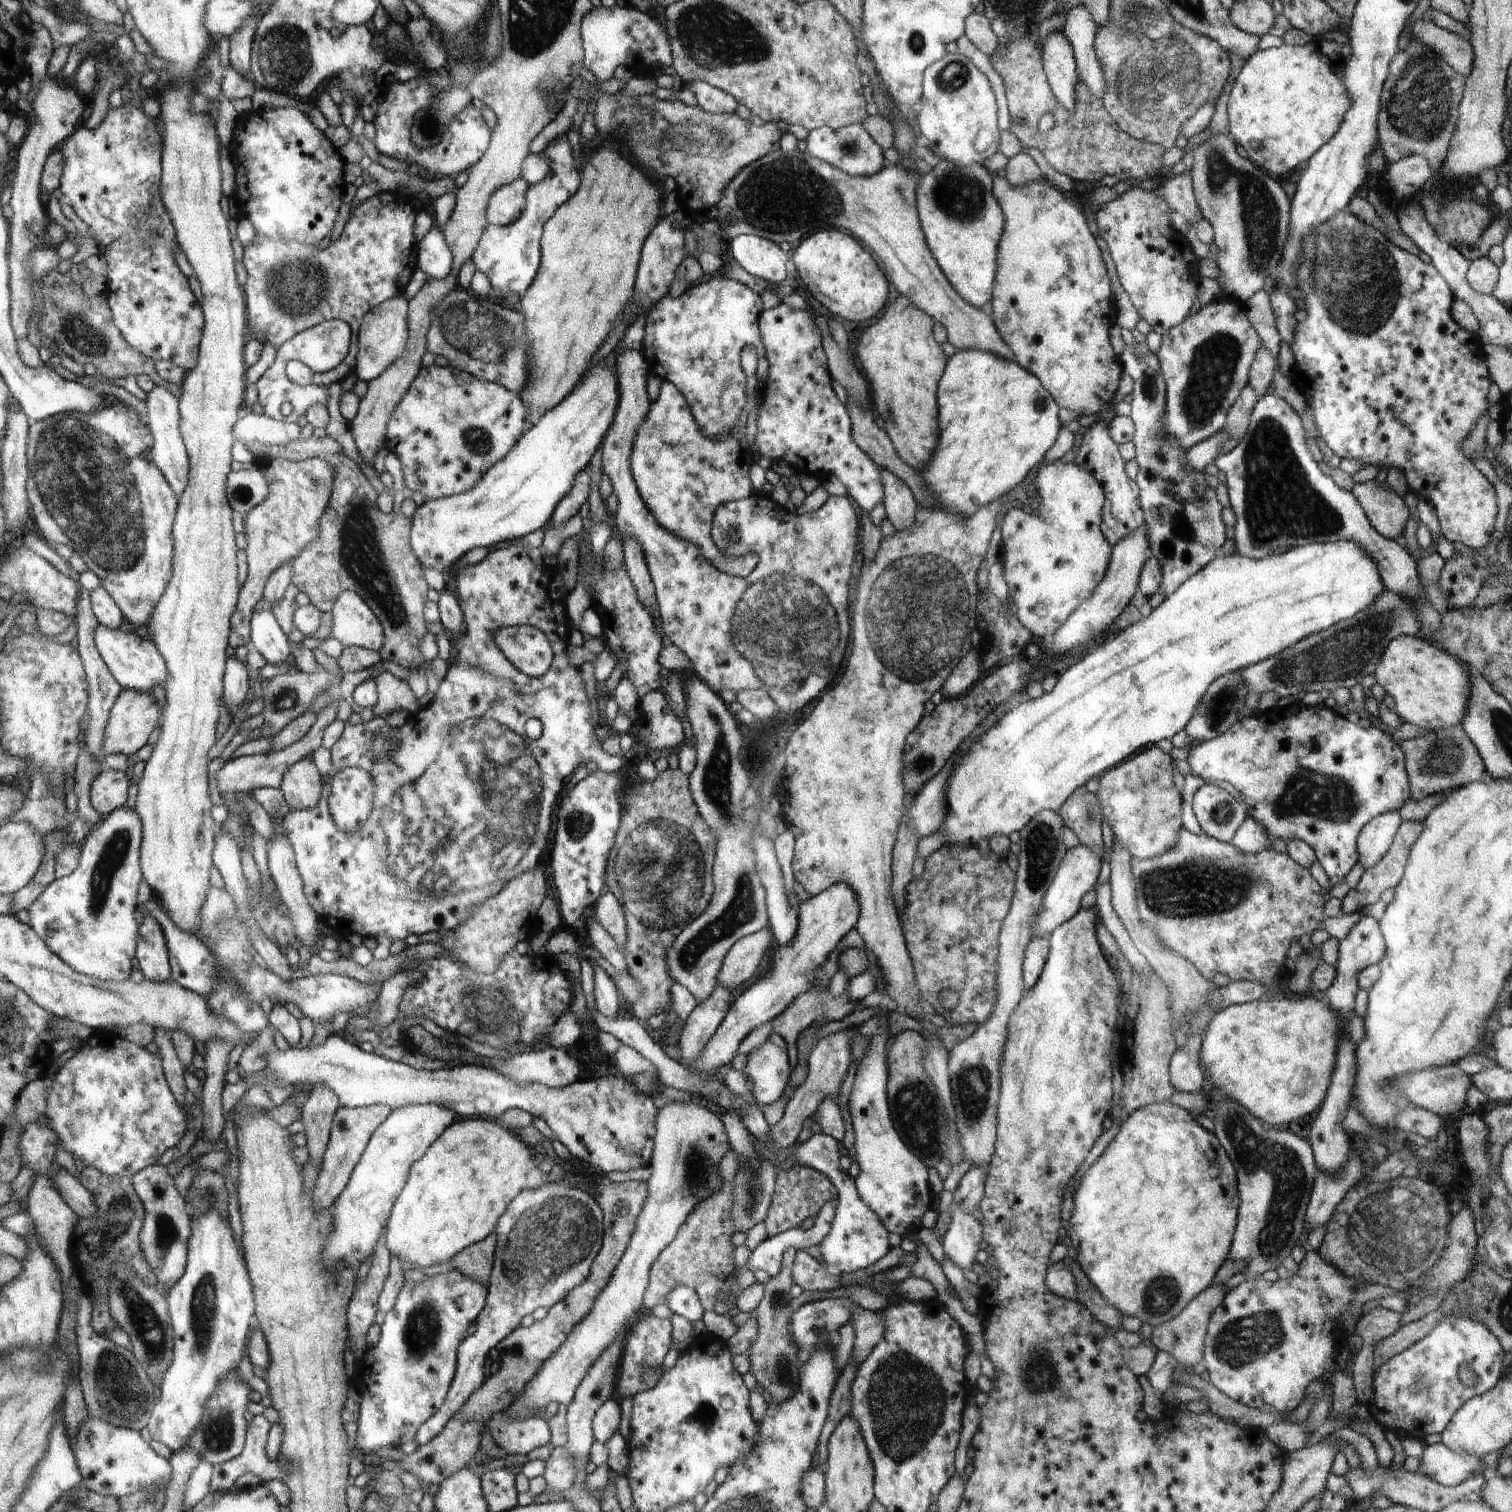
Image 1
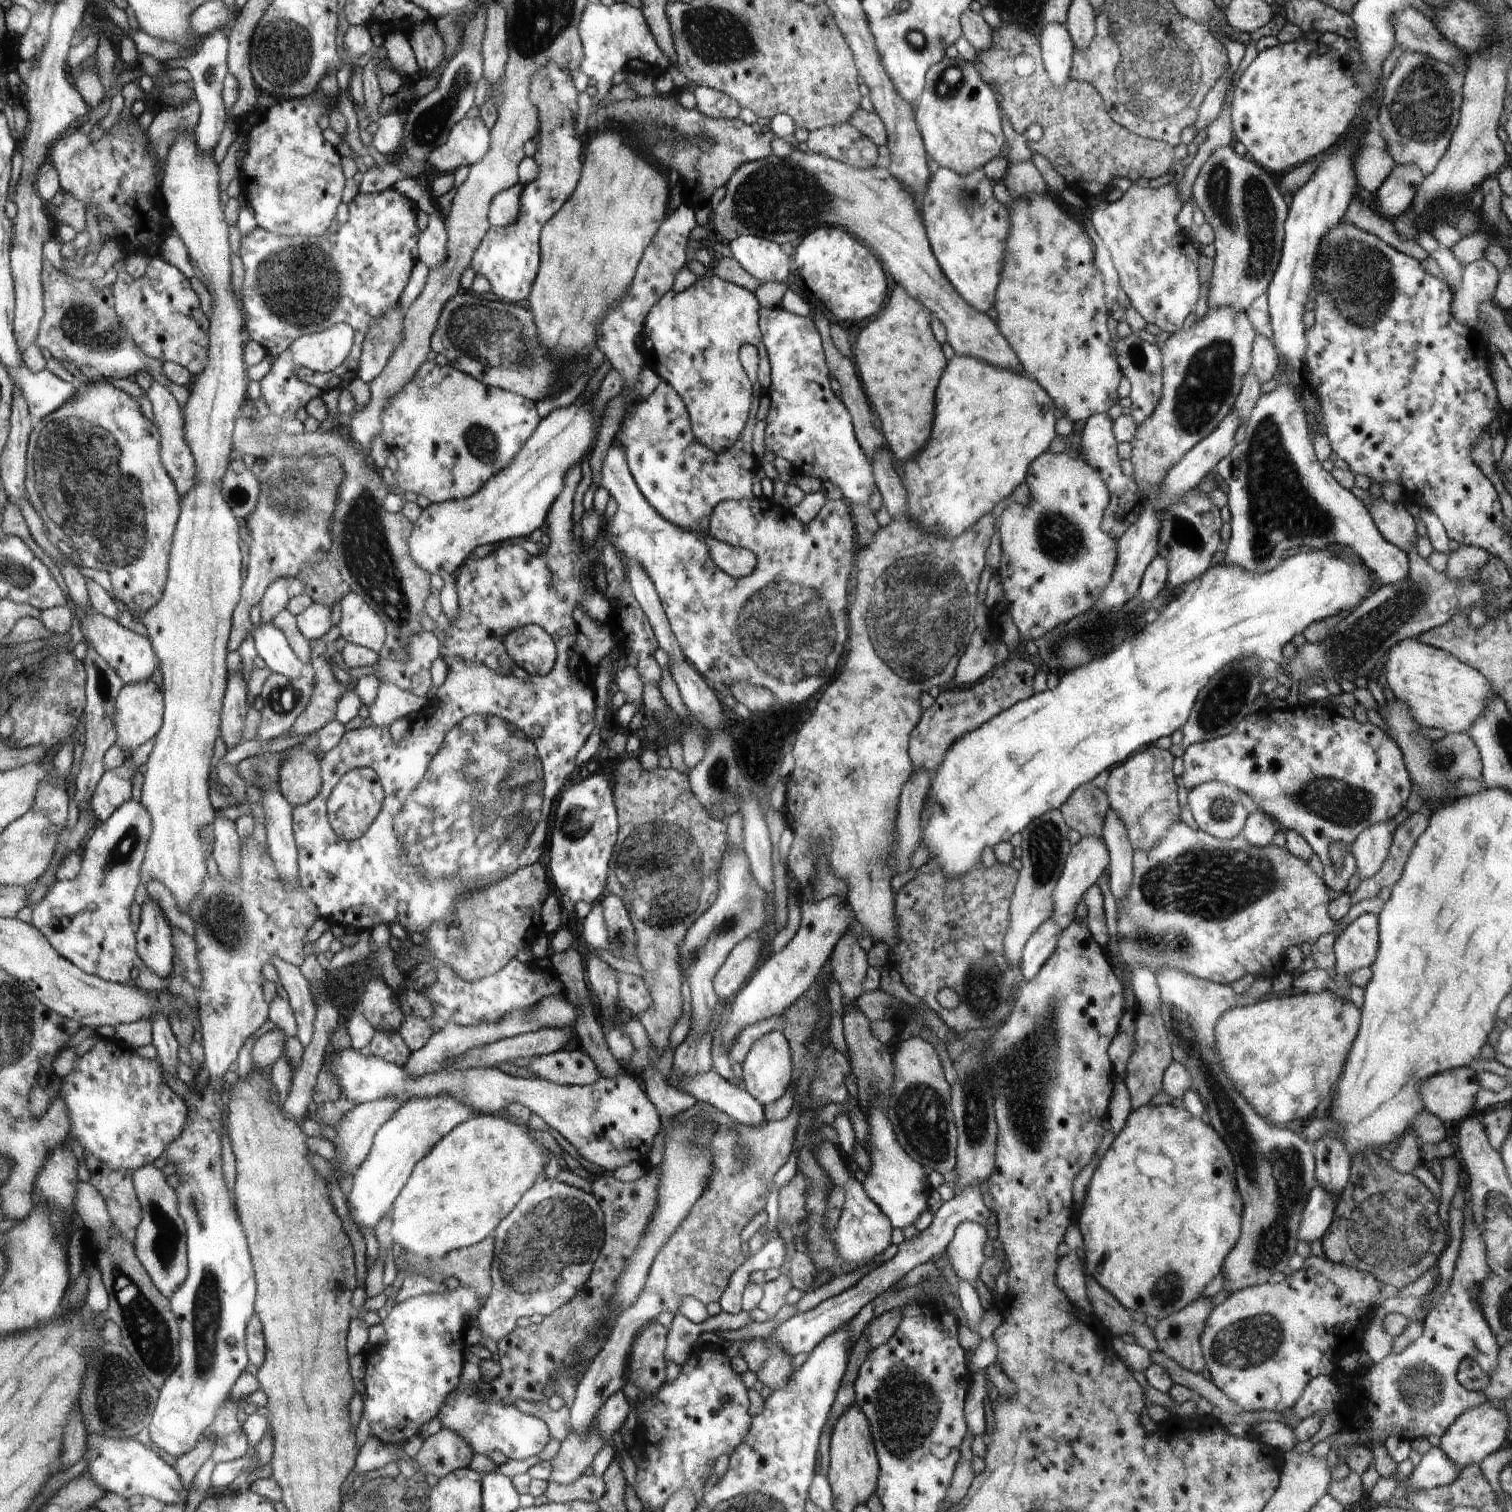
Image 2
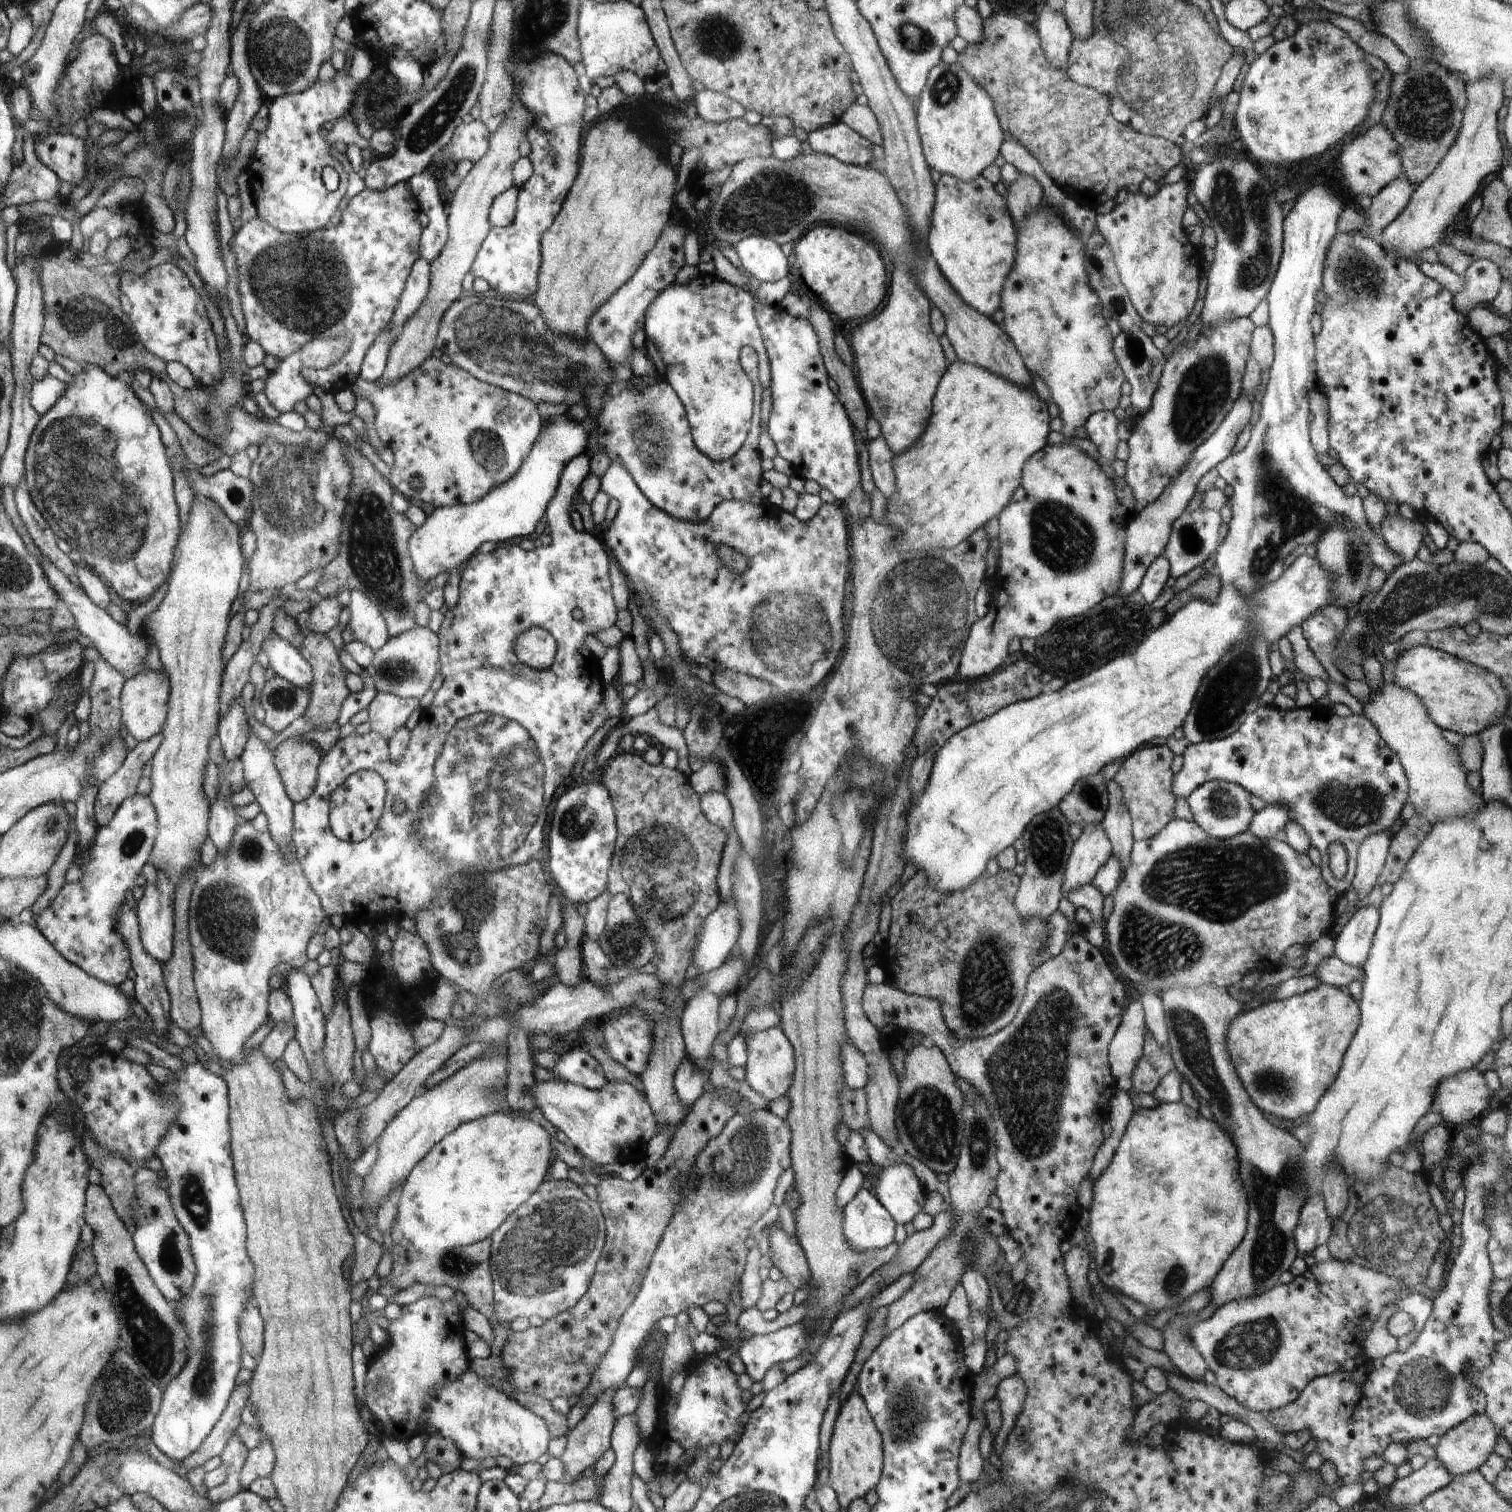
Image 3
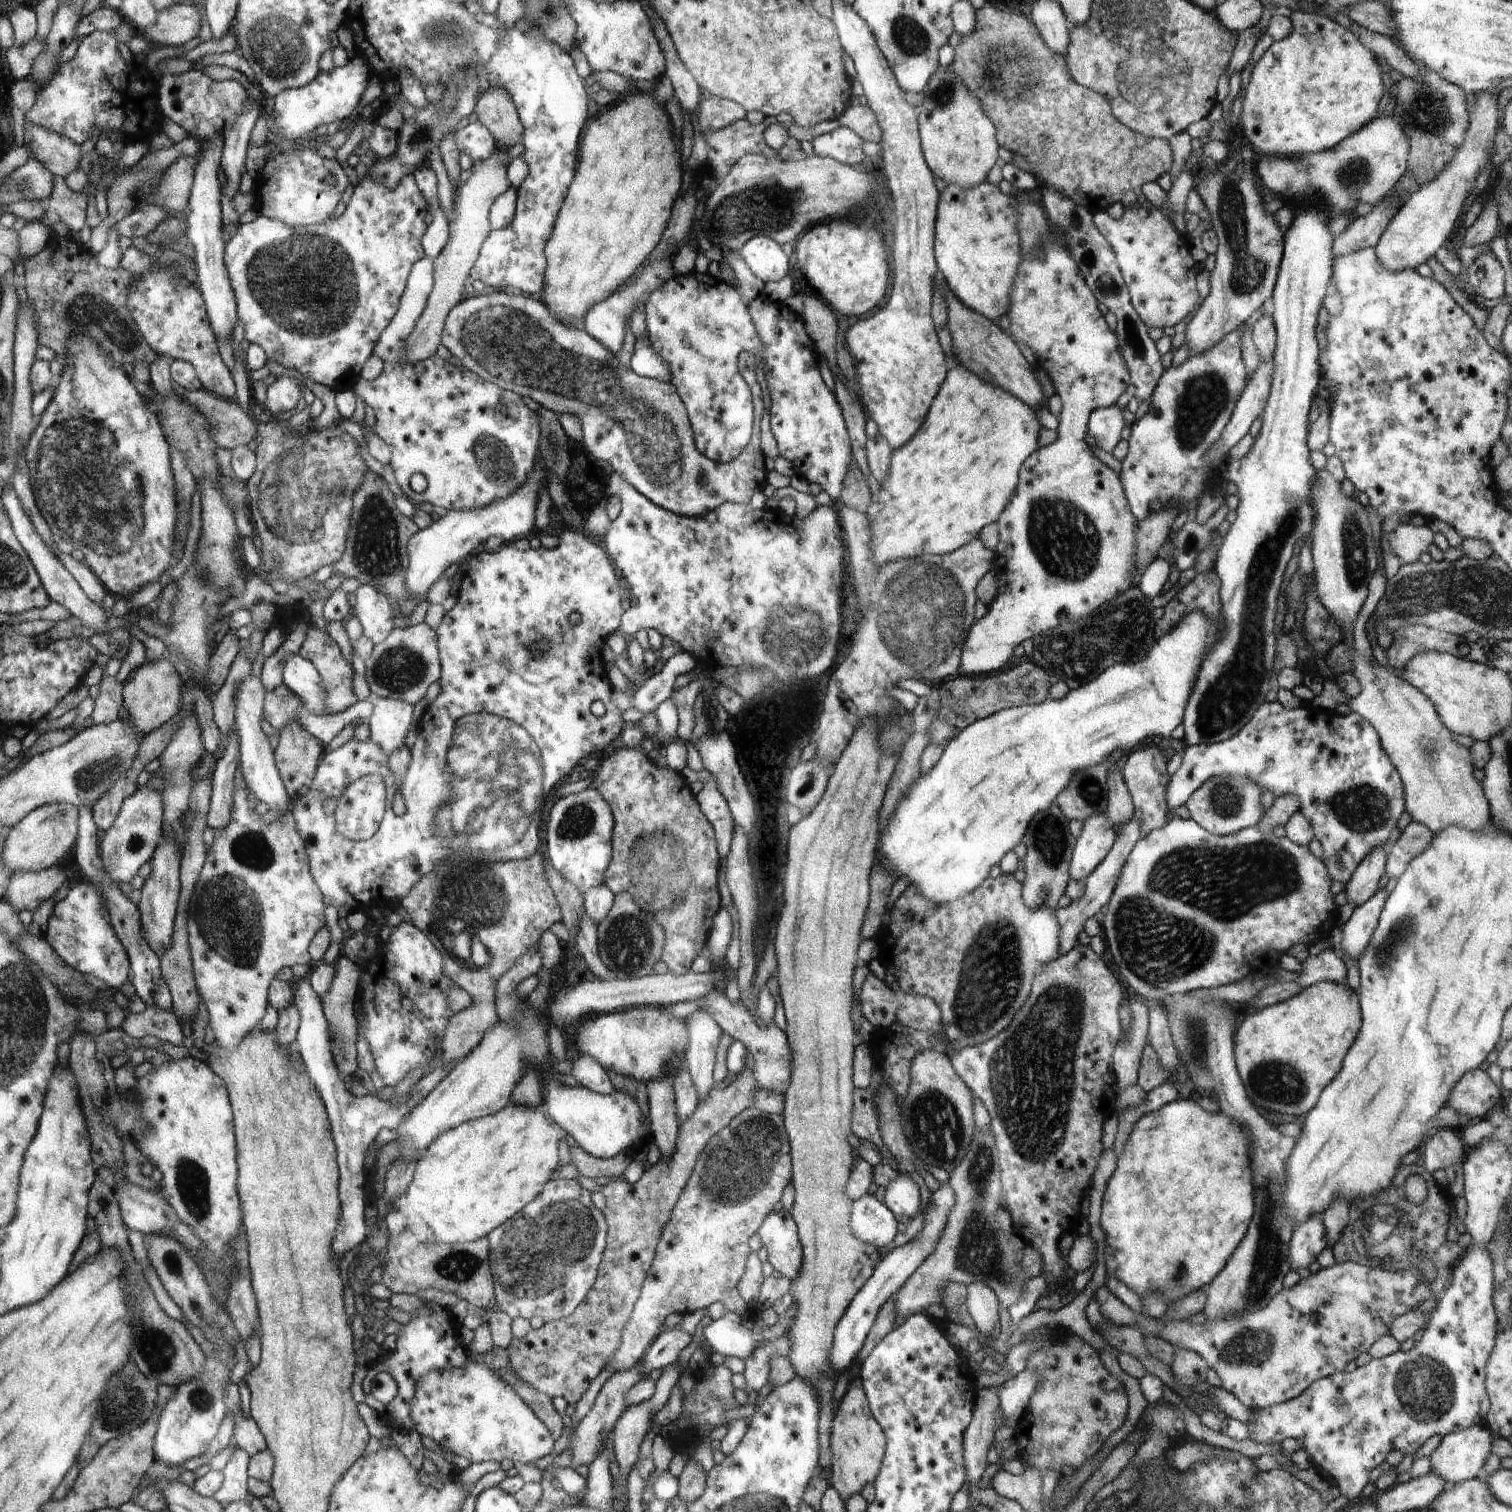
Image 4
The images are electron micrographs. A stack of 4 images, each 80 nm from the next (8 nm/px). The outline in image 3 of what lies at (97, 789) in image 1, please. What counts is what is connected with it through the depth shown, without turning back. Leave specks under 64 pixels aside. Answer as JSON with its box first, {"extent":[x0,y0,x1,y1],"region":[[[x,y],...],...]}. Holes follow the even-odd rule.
{"extent":[96,731,163,827],"region":[[[160,731],[154,738],[140,741],[130,751],[124,766],[119,772],[102,784],[96,805],[97,819],[102,827],[111,824],[124,801],[138,795],[138,784],[144,778],[146,766],[156,756],[156,751],[162,739],[163,734]]]}

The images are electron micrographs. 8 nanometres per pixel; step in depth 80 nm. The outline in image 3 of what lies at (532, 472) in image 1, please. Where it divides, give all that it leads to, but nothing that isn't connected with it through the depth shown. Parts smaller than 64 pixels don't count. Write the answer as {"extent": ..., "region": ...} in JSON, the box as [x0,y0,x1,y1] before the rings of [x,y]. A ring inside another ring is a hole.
{"extent":[410,416,589,609],"region":[[[562,416],[559,420],[548,422],[548,427],[544,430],[544,434],[540,437],[536,446],[533,446],[531,454],[523,462],[523,466],[510,481],[504,485],[500,485],[491,490],[486,497],[470,505],[458,505],[455,507],[438,507],[431,516],[427,516],[426,522],[418,527],[413,536],[410,538],[410,553],[414,560],[416,576],[424,582],[424,584],[432,583],[438,574],[442,572],[450,572],[448,584],[444,586],[445,604],[451,609],[459,601],[459,577],[458,568],[466,563],[478,548],[484,542],[503,542],[516,538],[521,539],[523,536],[534,533],[536,524],[544,518],[547,512],[547,504],[551,498],[558,495],[559,478],[563,474],[564,467],[572,458],[578,457],[579,454],[587,451],[589,444],[589,436],[585,427],[585,423],[577,424],[572,420],[568,420],[568,416]]]}

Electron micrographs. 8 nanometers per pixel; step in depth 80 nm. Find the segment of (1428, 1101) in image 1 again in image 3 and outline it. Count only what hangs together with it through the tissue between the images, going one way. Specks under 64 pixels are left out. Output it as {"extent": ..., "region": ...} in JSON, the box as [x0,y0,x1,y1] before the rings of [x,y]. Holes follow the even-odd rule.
{"extent":[1435,1068,1493,1125],"region":[[[1477,1068],[1468,1069],[1467,1071],[1456,1073],[1454,1077],[1448,1079],[1448,1082],[1444,1082],[1444,1086],[1440,1086],[1440,1094],[1436,1096],[1435,1108],[1442,1116],[1444,1116],[1446,1125],[1452,1123],[1462,1124],[1462,1122],[1470,1122],[1470,1120],[1477,1122],[1484,1113],[1488,1112],[1493,1107],[1493,1104],[1490,1102],[1492,1096],[1493,1092],[1488,1088],[1486,1081],[1484,1081],[1483,1073]]]}

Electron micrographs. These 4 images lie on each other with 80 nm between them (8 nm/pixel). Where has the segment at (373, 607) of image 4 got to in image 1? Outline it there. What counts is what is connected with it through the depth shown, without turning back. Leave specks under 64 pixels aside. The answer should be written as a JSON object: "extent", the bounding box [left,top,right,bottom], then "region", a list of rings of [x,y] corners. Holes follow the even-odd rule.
{"extent":[330,591,386,651],"region":[[[344,591],[337,599],[332,608],[332,630],[330,636],[336,638],[342,643],[342,646],[359,646],[373,651],[383,648],[383,642],[386,636],[383,634],[383,625],[375,611],[367,605],[367,602],[360,598],[354,591]]]}

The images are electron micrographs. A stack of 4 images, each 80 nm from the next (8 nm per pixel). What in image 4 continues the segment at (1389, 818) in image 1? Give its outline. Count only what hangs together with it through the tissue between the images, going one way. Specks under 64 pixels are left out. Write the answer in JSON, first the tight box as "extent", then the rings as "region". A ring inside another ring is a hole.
{"extent":[1344,847,1387,909],"region":[[[1377,847],[1362,859],[1358,868],[1352,873],[1344,889],[1347,902],[1352,904],[1354,909],[1374,896],[1378,890],[1378,882],[1385,872],[1386,861],[1387,855],[1384,849]]]}

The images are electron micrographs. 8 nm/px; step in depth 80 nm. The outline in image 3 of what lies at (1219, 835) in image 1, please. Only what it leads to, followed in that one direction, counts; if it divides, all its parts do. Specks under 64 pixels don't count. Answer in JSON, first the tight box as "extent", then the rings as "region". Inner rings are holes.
{"extent":[1188,780,1256,840],"region":[[[1213,780],[1201,784],[1188,798],[1188,806],[1193,820],[1212,838],[1220,840],[1231,839],[1249,830],[1251,818],[1256,812],[1250,805],[1250,792],[1243,786],[1228,781]]]}

